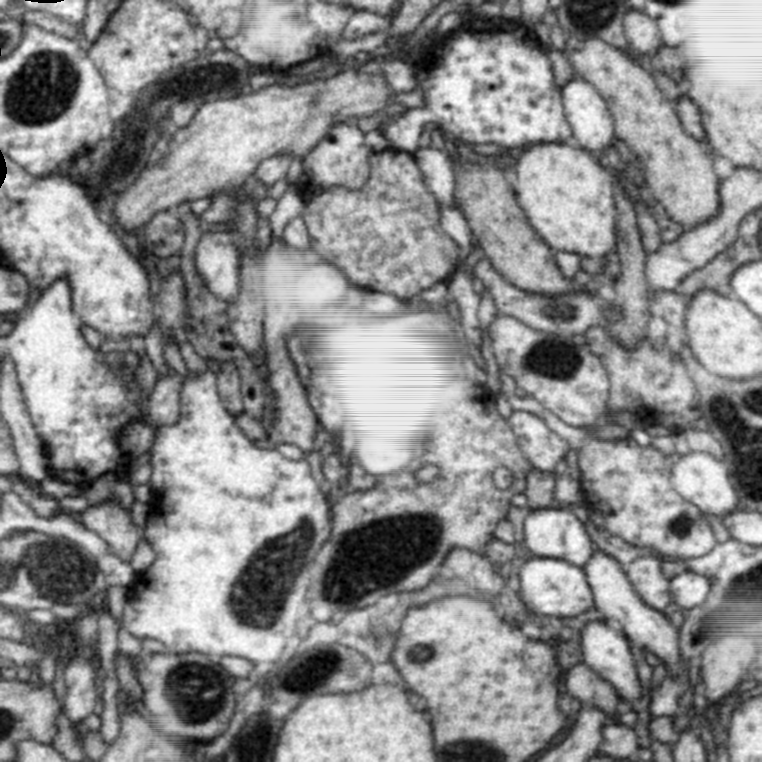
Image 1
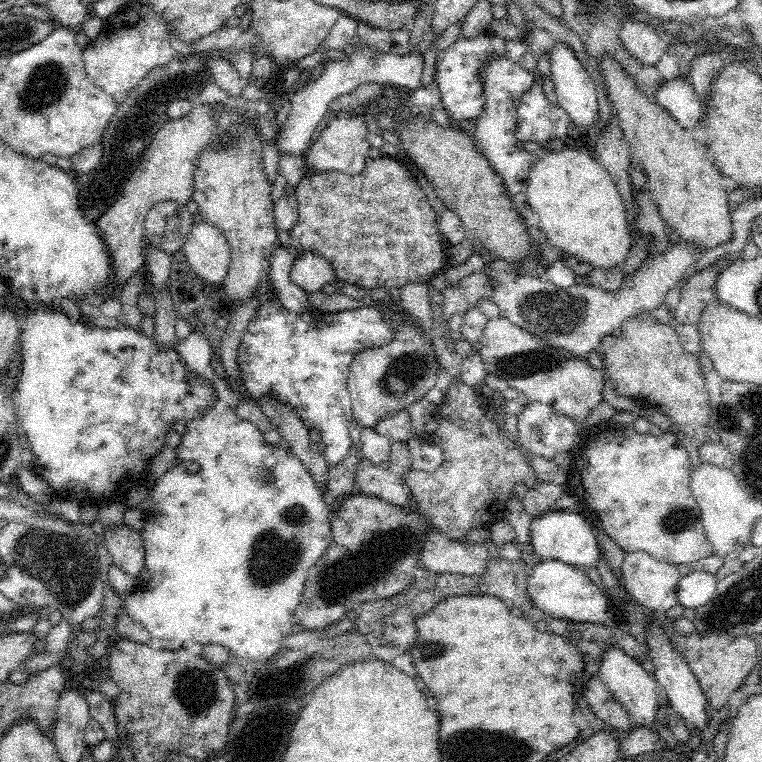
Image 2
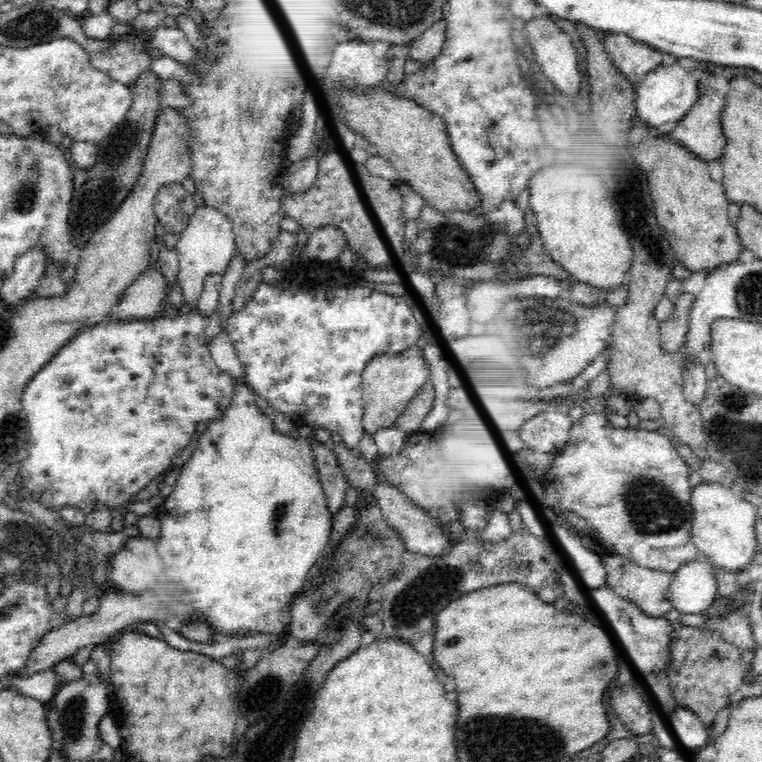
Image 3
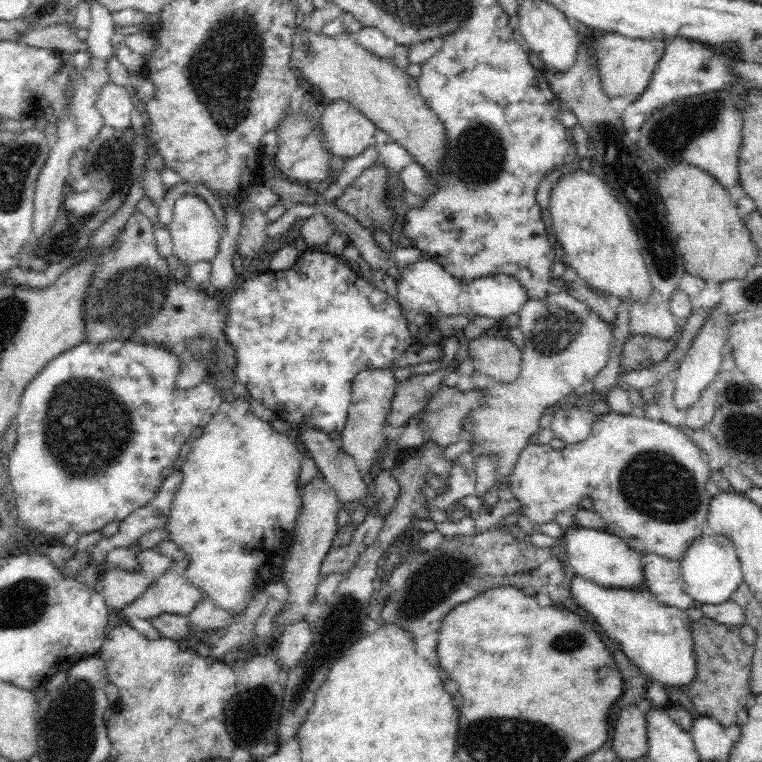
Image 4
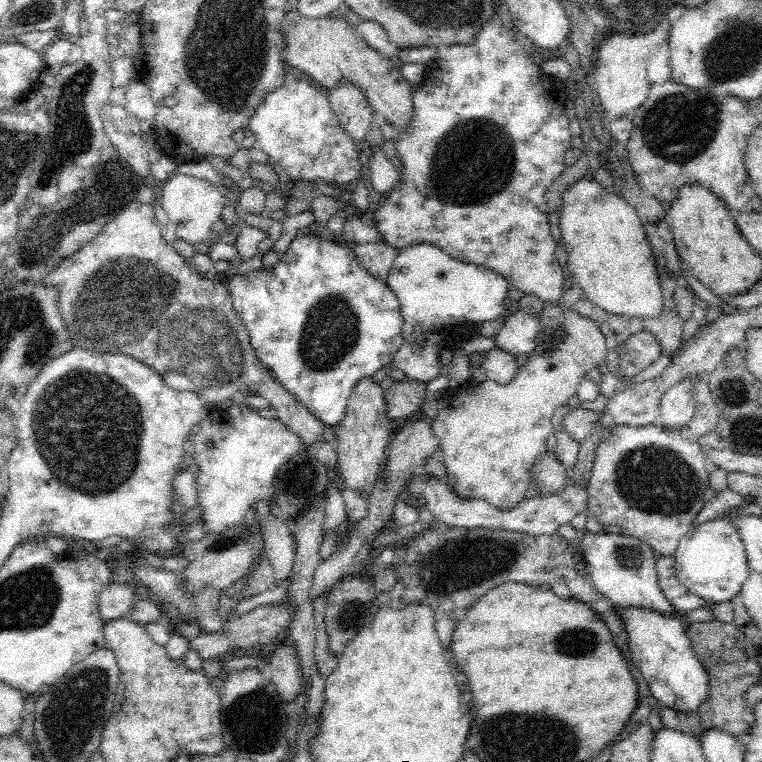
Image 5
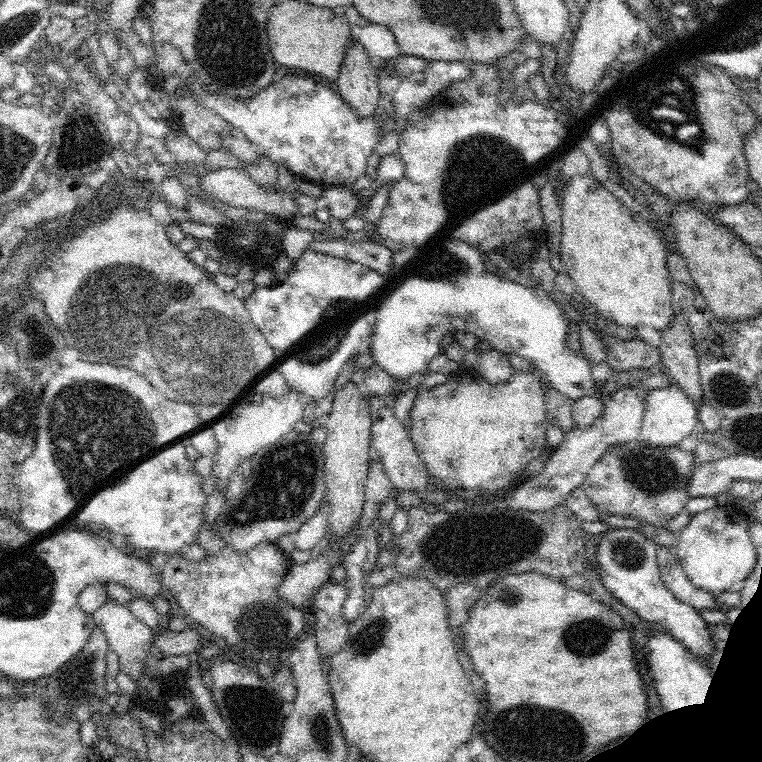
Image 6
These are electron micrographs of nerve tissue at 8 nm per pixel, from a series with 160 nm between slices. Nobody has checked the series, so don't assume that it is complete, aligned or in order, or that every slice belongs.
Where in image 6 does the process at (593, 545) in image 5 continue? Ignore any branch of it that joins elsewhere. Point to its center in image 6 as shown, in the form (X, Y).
(627, 561)

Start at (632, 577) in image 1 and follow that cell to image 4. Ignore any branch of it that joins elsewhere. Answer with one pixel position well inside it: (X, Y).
(662, 578)

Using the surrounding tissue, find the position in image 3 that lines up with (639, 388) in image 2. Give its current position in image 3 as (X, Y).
(628, 394)

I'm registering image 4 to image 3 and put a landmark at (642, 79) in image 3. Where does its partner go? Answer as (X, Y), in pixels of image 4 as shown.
(646, 77)

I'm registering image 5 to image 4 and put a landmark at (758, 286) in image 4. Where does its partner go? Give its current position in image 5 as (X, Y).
(758, 286)

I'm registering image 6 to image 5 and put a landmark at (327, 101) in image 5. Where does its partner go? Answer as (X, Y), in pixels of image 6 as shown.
(333, 109)

